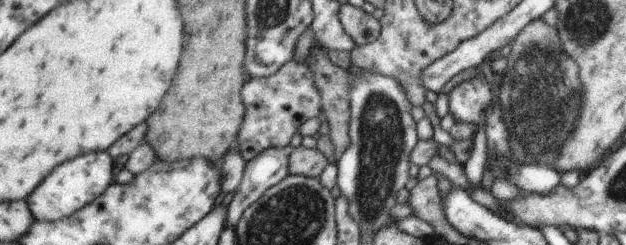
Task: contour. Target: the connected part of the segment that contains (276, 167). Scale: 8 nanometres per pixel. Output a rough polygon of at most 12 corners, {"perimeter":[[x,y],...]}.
{"perimeter":[[290,148],[247,161],[227,207],[225,227],[290,174]]}

